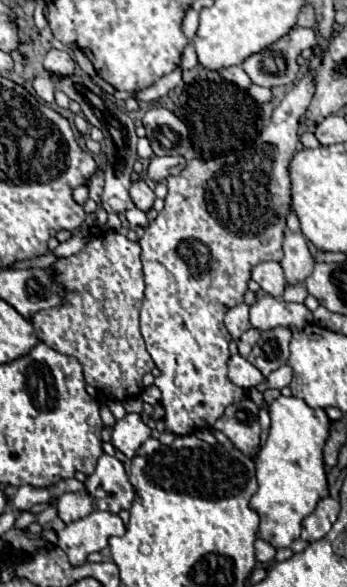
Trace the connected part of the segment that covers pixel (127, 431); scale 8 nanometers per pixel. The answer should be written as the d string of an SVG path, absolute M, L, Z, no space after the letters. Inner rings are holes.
M126 414L114 424L112 446L118 448L126 458L134 458L136 450L150 438L150 428L144 424L140 414Z

